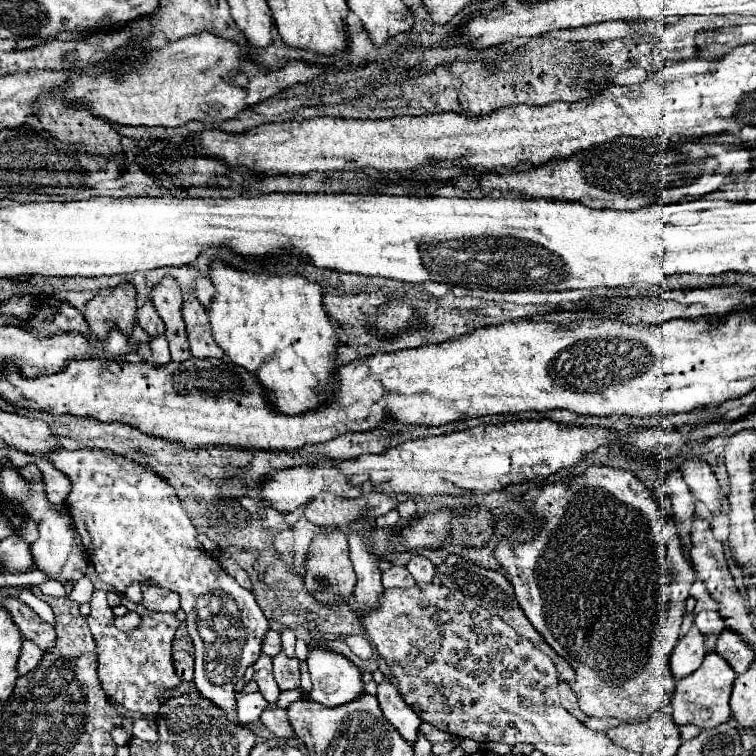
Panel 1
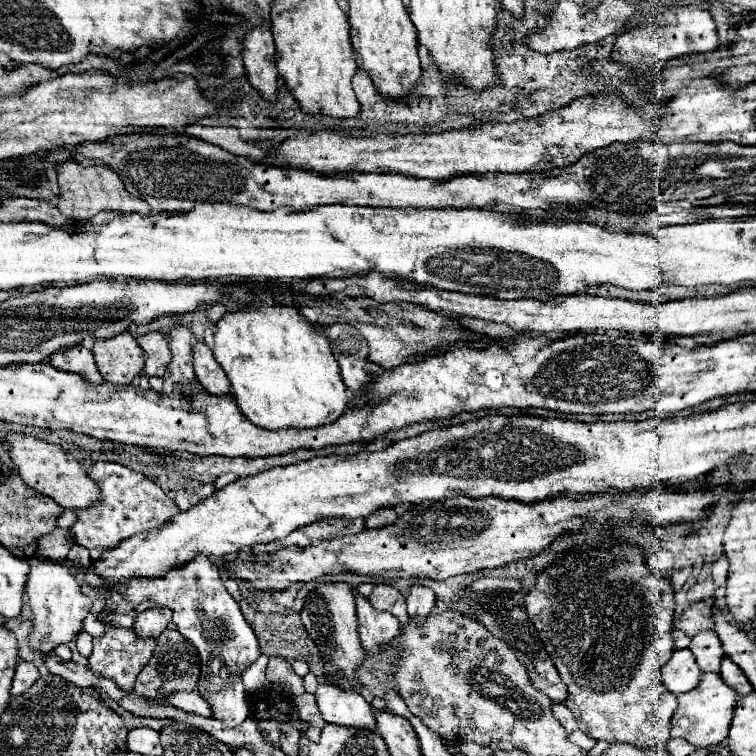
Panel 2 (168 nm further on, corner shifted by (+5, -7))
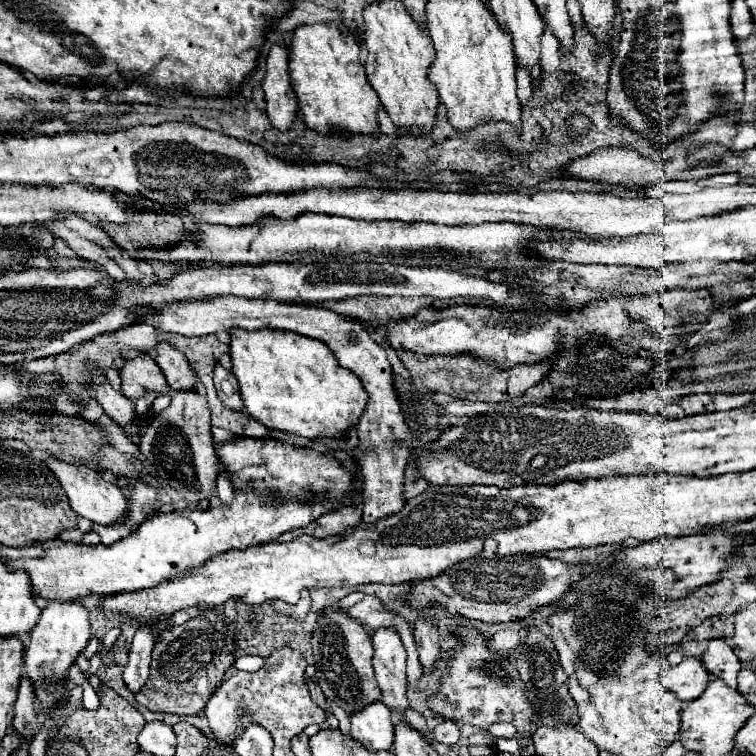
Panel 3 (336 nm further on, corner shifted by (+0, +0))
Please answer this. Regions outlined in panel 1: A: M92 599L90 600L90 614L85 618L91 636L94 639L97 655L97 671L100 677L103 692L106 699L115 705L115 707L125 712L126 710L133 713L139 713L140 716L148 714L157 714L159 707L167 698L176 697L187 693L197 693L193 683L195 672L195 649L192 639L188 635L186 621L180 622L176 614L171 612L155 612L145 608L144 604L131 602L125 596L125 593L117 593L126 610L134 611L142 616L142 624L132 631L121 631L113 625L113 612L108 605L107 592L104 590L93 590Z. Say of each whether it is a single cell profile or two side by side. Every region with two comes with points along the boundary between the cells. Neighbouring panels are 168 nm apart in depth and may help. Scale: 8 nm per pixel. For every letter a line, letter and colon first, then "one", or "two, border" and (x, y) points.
A: two, border (180, 622), (171, 643), (173, 668), (182, 679), (192, 681)

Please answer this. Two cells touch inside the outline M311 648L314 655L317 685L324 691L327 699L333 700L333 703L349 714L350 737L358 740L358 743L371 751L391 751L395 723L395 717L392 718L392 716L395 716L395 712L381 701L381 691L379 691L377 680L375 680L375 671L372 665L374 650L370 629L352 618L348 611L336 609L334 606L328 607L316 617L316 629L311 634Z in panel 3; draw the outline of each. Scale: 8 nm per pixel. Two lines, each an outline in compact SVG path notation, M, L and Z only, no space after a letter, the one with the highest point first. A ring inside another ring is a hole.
M328 607L316 617L316 629L311 634L311 648L315 662L317 685L327 699L333 700L346 714L381 701L375 671L371 632L367 626L352 618L348 611Z
M376 701L349 714L350 737L371 751L391 751L394 742L395 712Z

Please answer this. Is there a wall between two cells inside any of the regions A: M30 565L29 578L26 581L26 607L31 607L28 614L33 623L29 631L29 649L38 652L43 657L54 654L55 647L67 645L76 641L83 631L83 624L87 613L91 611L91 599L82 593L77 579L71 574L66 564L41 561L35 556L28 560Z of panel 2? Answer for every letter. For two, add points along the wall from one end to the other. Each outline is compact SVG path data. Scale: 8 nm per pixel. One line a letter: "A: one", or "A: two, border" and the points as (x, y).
A: one

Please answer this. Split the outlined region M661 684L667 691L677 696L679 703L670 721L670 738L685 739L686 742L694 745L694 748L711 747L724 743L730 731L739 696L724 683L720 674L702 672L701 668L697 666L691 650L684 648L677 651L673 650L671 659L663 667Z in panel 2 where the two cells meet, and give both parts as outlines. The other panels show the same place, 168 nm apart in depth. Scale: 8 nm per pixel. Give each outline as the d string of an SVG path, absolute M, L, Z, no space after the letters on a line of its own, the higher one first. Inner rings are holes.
M689 648L673 650L672 657L662 670L661 684L676 696L684 694L699 685L702 678L701 668L697 666Z
M702 672L701 681L695 689L677 696L679 706L670 721L670 738L685 739L694 748L724 743L730 731L738 698L737 693L724 683L720 674Z

